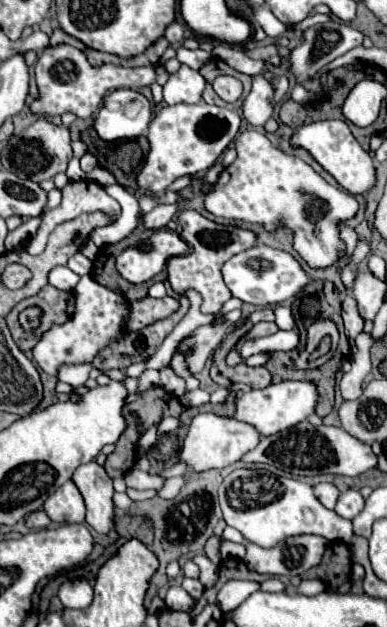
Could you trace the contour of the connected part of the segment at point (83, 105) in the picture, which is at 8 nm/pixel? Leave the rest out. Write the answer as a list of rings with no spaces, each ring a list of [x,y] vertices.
[[[57,45],[57,47],[45,47],[45,51],[39,55],[35,67],[35,79],[39,87],[39,99],[33,103],[33,111],[47,115],[63,115],[69,111],[75,113],[77,117],[93,117],[109,91],[153,85],[157,73],[153,67],[125,69],[115,65],[103,65],[97,69],[87,63],[87,57],[79,49],[71,45]]]

